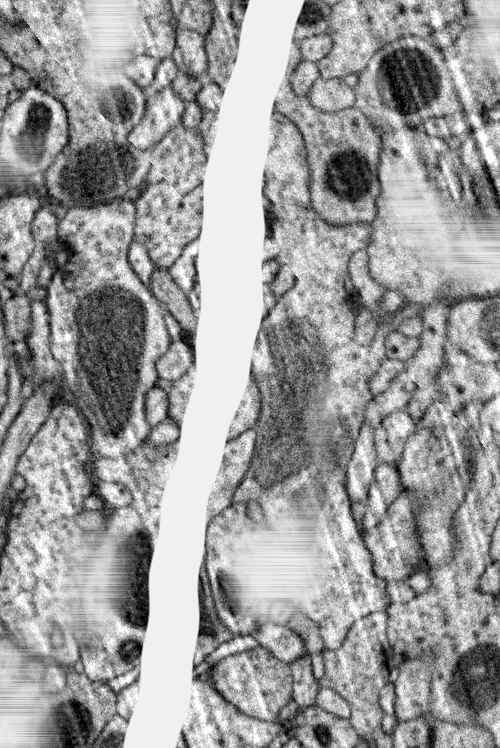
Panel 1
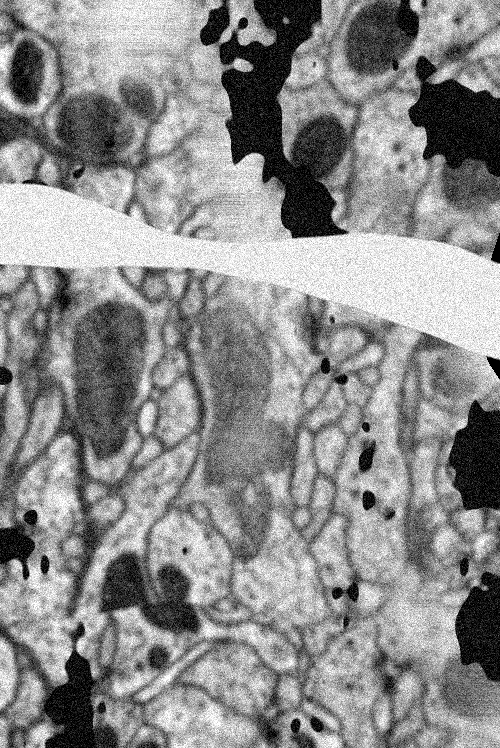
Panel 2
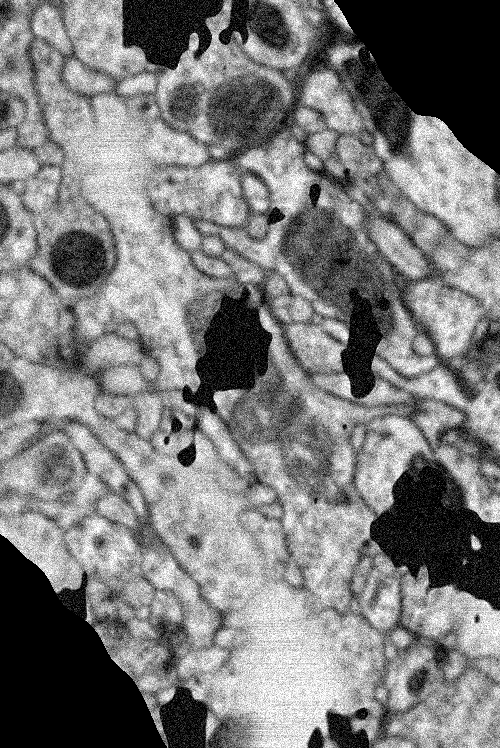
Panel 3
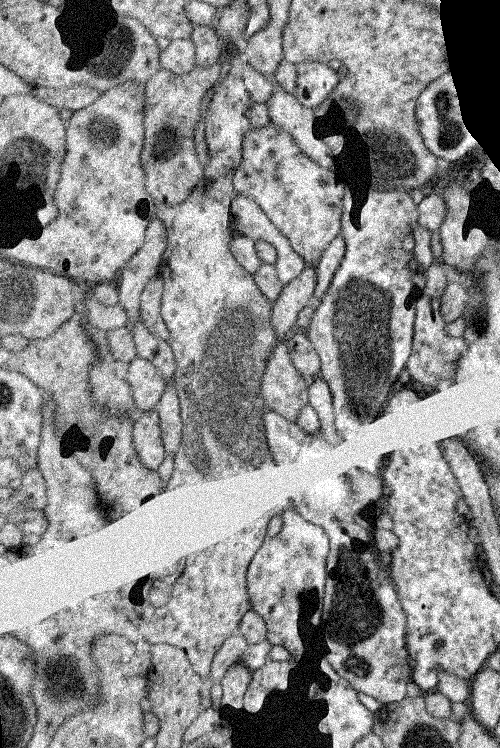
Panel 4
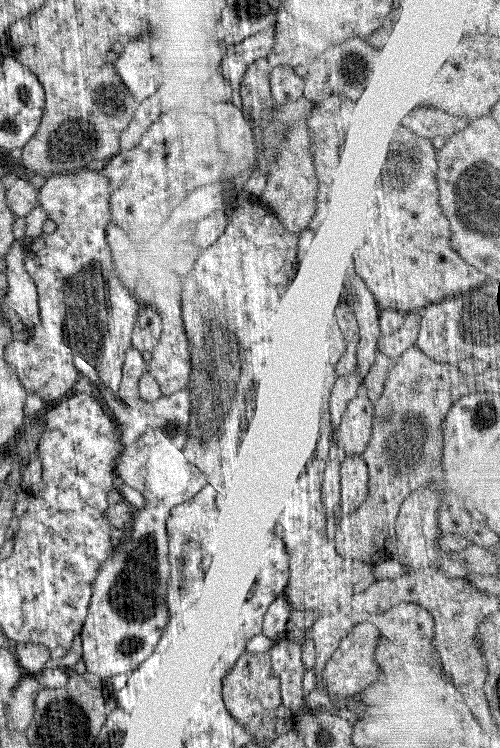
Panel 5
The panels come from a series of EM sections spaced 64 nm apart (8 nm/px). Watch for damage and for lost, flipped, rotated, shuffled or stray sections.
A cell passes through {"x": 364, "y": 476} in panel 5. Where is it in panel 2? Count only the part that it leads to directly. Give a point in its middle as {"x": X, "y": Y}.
{"x": 322, "y": 501}

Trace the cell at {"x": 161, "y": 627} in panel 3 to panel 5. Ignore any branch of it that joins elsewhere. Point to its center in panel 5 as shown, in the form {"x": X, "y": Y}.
{"x": 453, "y": 517}

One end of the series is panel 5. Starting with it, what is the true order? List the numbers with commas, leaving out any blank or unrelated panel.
5, 4, 1, 2, 3

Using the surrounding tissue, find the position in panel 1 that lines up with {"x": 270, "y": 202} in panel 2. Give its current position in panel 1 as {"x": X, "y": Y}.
{"x": 304, "y": 217}

